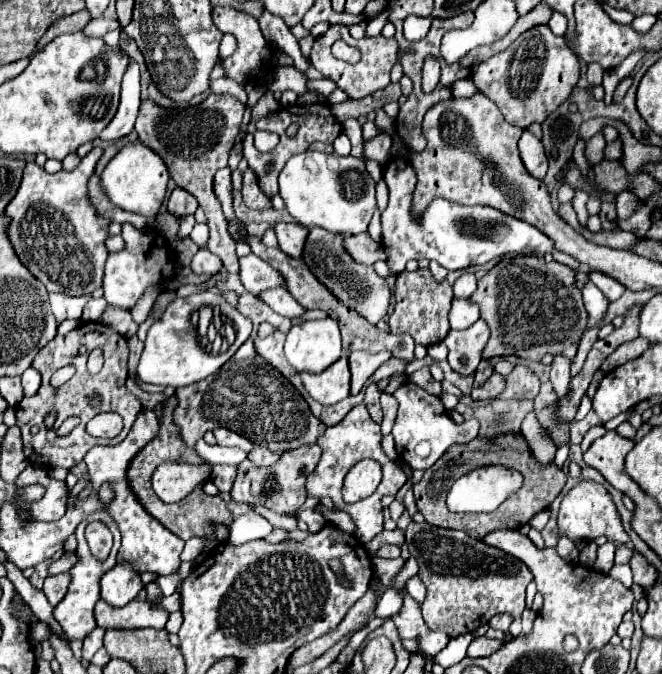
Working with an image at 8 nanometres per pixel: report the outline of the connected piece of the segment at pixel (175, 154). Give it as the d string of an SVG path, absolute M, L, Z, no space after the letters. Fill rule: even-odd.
M214 93L200 105L186 109L166 109L166 107L158 107L152 99L144 99L134 125L134 131L138 133L140 141L164 159L170 177L176 181L176 185L192 193L198 199L200 207L206 211L206 219L210 227L206 249L222 259L222 265L228 269L228 273L238 273L236 241L232 241L228 233L226 217L212 189L212 179L220 167L228 165L228 153L240 131L244 109L246 107L240 101L236 101L232 95L214 95Z

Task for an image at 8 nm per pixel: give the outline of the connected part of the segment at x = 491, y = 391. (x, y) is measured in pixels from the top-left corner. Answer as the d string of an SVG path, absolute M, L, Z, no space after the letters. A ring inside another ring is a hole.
M494 372L482 387L472 389L472 399L474 399L474 401L490 401L490 399L498 397L504 388L504 377Z

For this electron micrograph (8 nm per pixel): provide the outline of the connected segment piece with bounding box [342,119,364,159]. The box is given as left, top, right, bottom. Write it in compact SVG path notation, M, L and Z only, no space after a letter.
M348 119L344 125L344 133L350 137L352 141L352 157L364 157L364 151L362 151L362 123L358 119Z

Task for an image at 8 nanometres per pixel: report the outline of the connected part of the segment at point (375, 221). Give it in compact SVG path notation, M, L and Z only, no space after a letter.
M376 207L376 211L374 211L374 215L372 215L372 221L370 221L368 233L370 233L370 237L372 237L376 243L382 243L382 231L380 231L380 211L378 211L378 207Z

